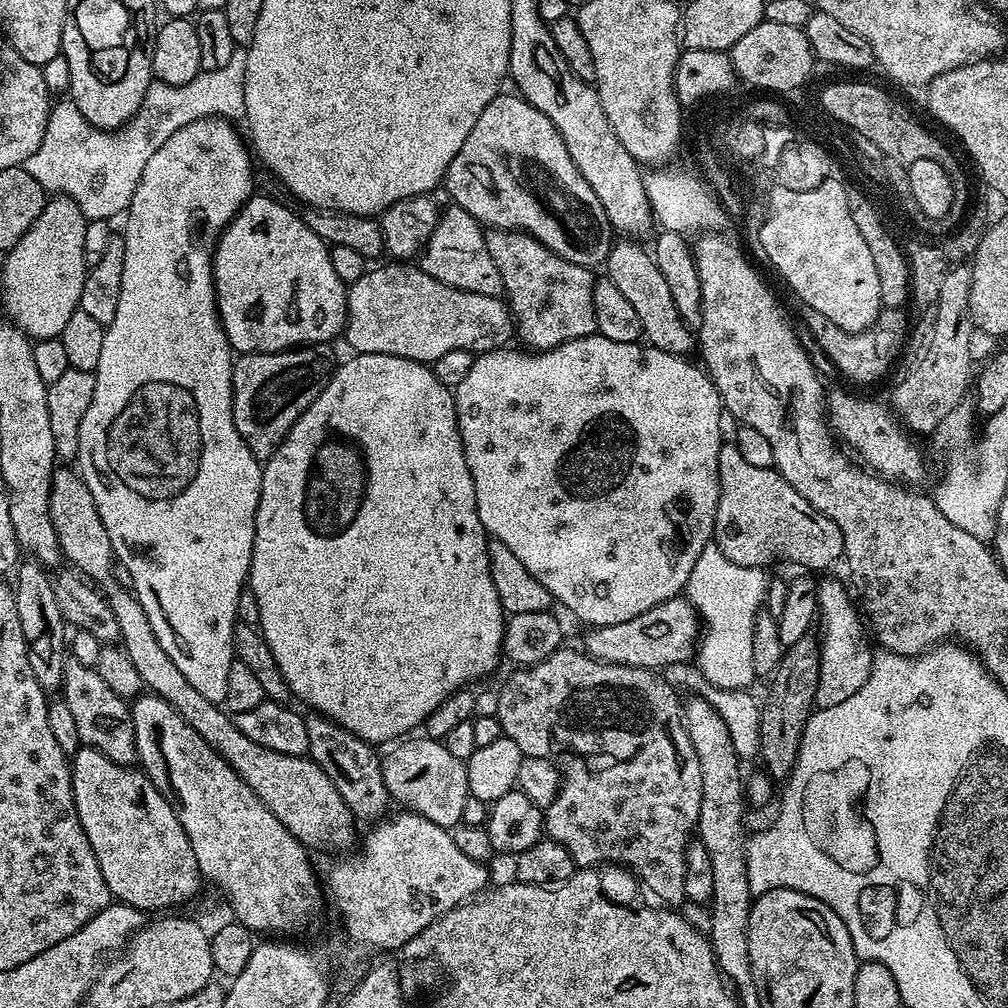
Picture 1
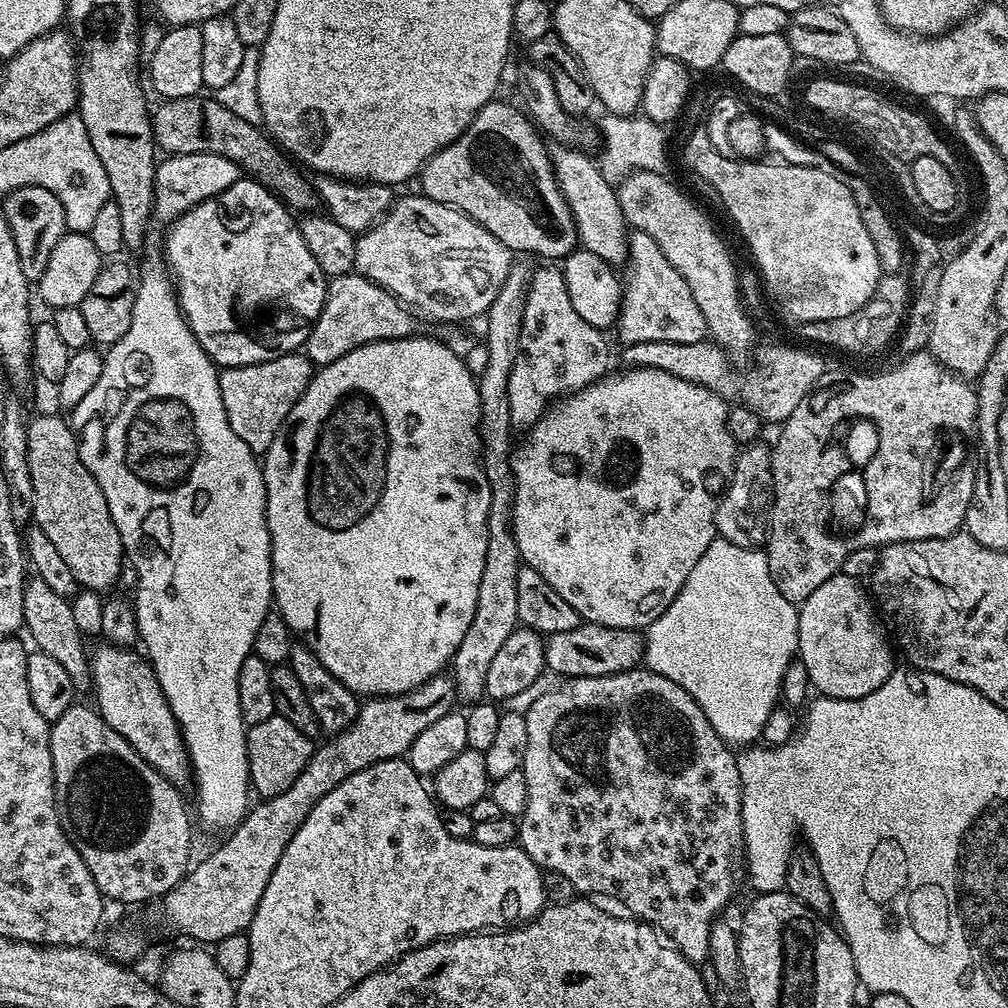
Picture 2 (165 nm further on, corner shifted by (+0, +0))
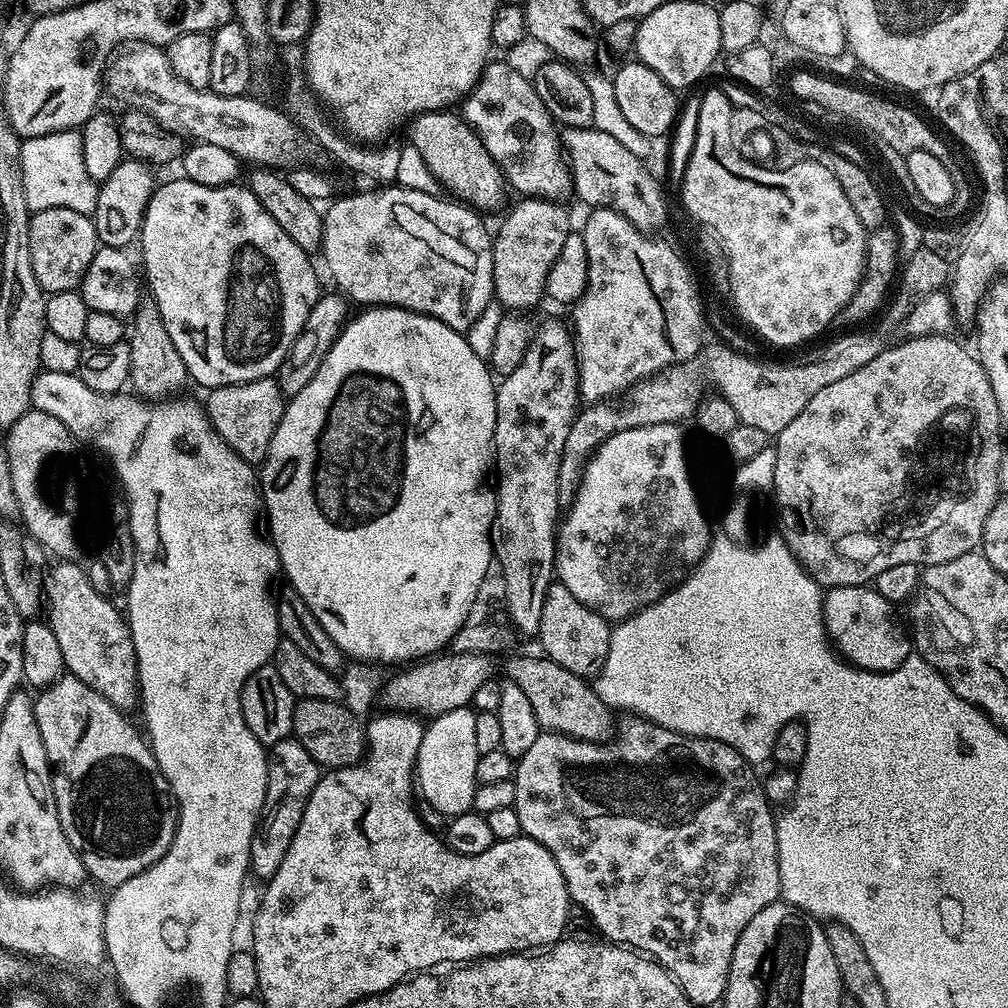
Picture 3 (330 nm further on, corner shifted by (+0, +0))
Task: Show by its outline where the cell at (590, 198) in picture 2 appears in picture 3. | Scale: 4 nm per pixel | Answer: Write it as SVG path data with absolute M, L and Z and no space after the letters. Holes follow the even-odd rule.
M489 62L484 66L484 73L475 88L462 101L463 119L482 138L482 146L494 162L500 166L505 181L521 197L539 197L542 200L564 202L567 196L573 195L572 173L569 169L565 153L562 151L562 136L552 115L542 106L542 98L538 98L538 90L532 85L531 79L523 76L516 68L508 64Z

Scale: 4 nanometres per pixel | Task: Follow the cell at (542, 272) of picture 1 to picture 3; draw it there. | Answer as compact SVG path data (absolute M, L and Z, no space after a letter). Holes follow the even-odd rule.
M548 320L531 333L528 349L518 362L514 374L503 377L496 390L496 433L494 449L494 491L496 493L496 520L492 523L492 546L497 563L506 580L503 603L508 604L507 618L520 634L537 633L540 627L541 603L549 584L554 580L556 566L556 533L562 516L559 500L559 464L567 434L574 423L581 403L580 363L576 360L574 332L567 323Z

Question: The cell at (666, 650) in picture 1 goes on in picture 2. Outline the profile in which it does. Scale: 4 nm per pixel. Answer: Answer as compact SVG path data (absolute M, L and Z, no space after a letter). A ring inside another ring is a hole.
M584 622L574 630L553 632L545 639L545 667L567 679L627 672L643 661L644 642L645 637L635 629L604 627Z

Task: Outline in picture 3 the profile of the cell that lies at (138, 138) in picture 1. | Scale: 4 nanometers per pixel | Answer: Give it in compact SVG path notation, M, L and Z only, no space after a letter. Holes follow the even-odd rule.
M79 131L51 132L27 137L20 145L20 170L22 190L25 191L29 212L65 208L91 216L96 211L98 181L90 178L90 174L86 174L86 162L82 158L82 138Z

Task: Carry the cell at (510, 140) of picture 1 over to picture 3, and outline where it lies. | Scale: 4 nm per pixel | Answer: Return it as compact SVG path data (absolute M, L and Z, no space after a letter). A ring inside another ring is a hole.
M452 110L421 112L411 121L407 139L422 154L430 174L444 192L453 192L448 194L476 210L496 208L504 200L504 188L506 192L504 173L500 171L500 166L494 162L486 146L482 146L480 135L454 113Z

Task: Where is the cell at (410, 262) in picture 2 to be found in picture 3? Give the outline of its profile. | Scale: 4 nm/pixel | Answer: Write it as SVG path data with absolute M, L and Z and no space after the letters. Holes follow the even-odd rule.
M388 186L383 190L376 190L380 192L360 192L357 196L344 196L341 200L333 199L331 203L327 205L326 211L323 213L324 218L324 247L322 249L322 257L324 256L324 264L328 267L328 272L332 275L332 280L337 284L339 291L343 293L345 297L349 301L355 302L357 300L358 303L364 304L360 306L387 306L390 308L405 308L406 310L410 310L411 312L421 312L423 316L433 316L434 318L438 318L438 322L446 322L446 326L450 326L454 330L458 330L459 332L467 333L469 326L477 320L478 317L482 314L482 310L486 310L494 300L493 292L495 290L494 286L494 278L492 277L492 239L493 237L490 235L490 232L487 232L484 229L484 224L479 220L477 213L473 211L471 207L465 206L460 202L453 202L451 199L448 200L440 200L441 198L437 198L435 195L430 193L419 193L418 190L406 189L399 186Z

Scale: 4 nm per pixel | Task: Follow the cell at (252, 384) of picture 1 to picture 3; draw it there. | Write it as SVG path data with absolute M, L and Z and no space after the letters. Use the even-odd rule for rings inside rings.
M265 378L263 380L251 380L241 384L231 384L230 386L218 386L207 393L208 404L206 411L208 420L214 426L217 434L223 438L230 450L234 450L250 465L259 465L266 458L270 450L270 438L274 438L274 430L278 430L278 422L282 422L286 397L281 390L279 383L275 379Z

